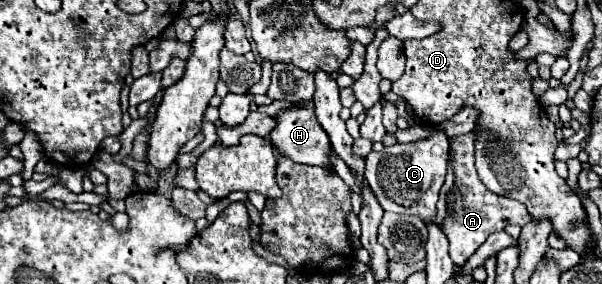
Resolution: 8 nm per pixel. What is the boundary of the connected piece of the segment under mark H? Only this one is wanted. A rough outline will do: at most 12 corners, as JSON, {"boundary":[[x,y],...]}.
{"boundary":[[310,108],[278,112],[270,140],[294,162],[330,168],[330,142]]}

